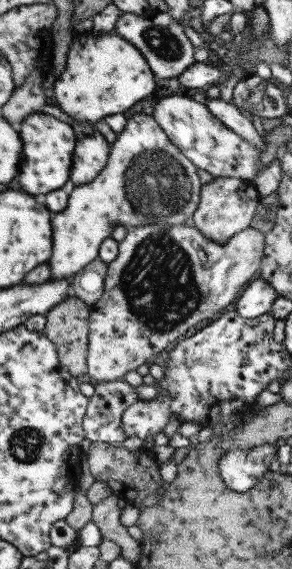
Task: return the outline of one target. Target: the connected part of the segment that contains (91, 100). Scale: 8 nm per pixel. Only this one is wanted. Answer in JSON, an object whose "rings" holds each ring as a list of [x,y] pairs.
{"rings":[[[114,28],[99,35],[93,35],[91,29],[73,35],[63,72],[53,82],[59,109],[75,122],[93,125],[107,115],[122,114],[153,89],[153,75],[147,61]]]}

